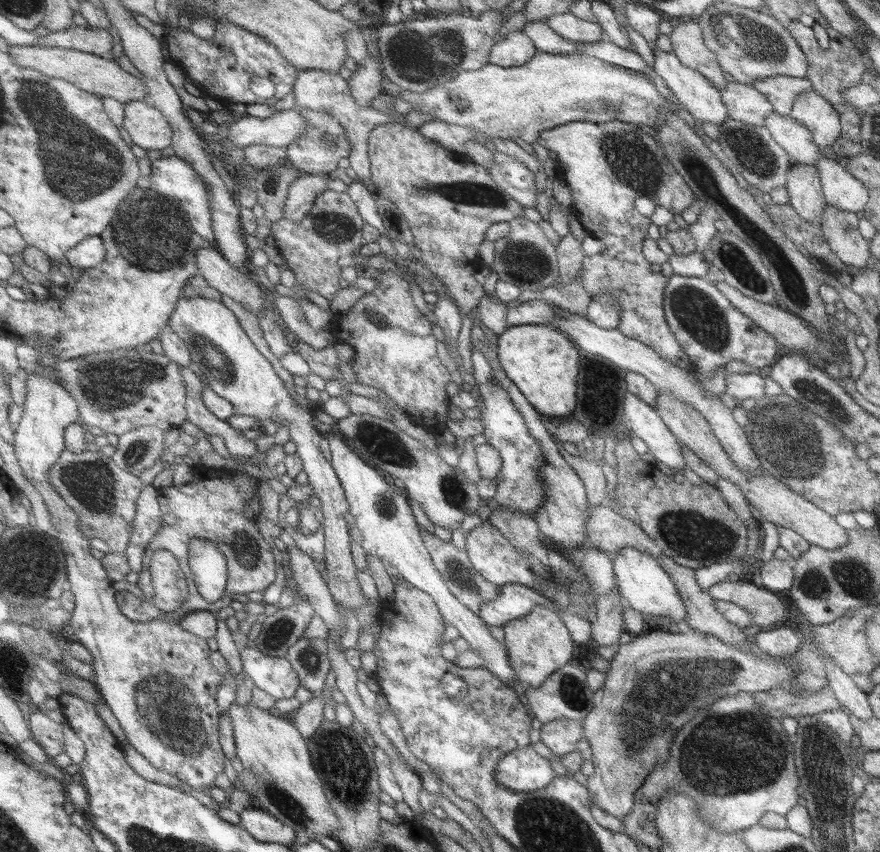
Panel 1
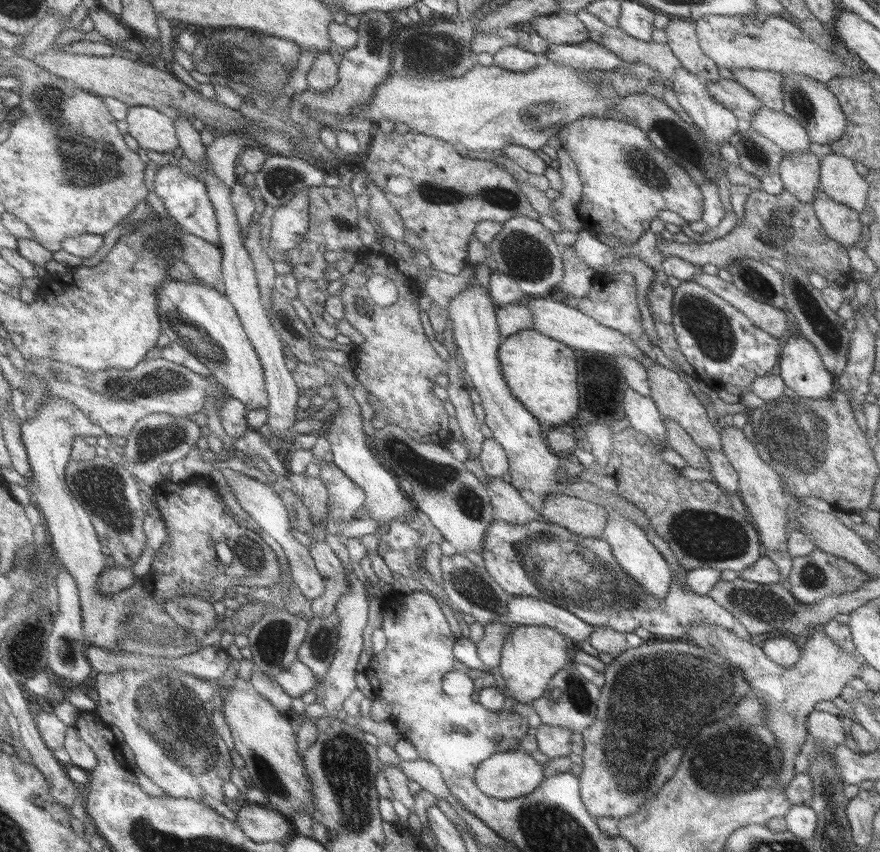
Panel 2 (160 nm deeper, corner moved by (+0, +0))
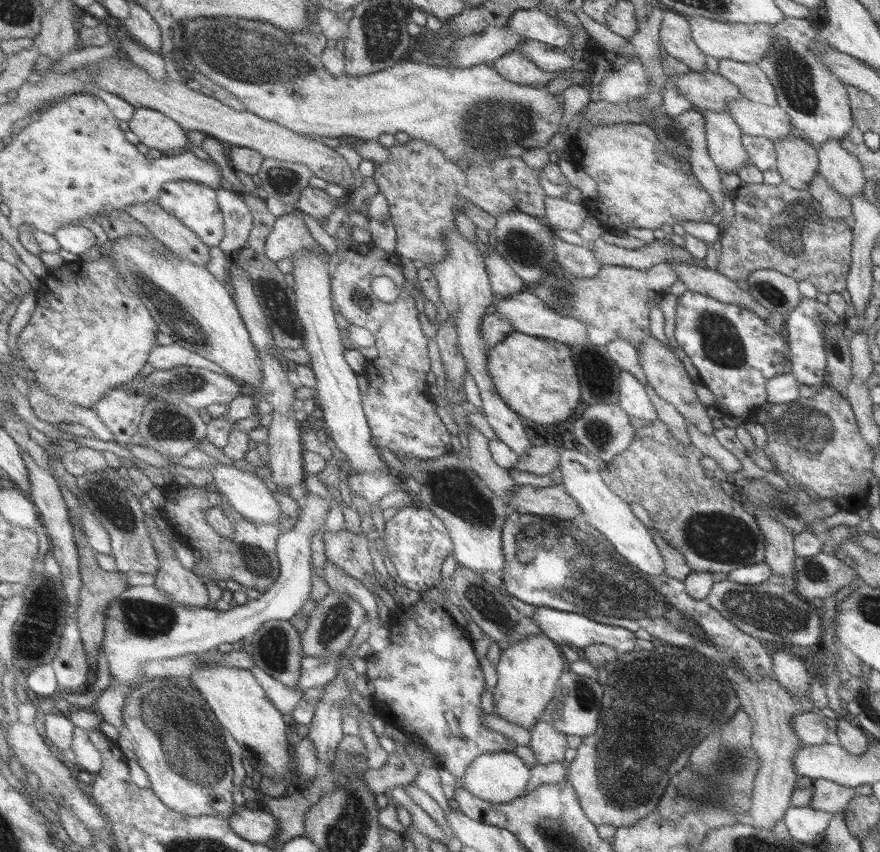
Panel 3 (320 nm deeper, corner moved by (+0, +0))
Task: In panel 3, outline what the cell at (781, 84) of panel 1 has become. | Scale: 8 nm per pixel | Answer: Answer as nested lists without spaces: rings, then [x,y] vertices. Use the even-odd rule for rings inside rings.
[[[721,59],[717,63],[717,74],[733,84],[741,97],[770,107],[776,104],[774,88],[755,63]]]

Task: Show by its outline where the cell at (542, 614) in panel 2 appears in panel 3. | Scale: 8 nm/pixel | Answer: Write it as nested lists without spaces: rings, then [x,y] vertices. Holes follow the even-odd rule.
[[[537,606],[537,611],[529,618],[533,619],[540,626],[542,634],[550,637],[555,644],[558,646],[566,644],[578,652],[581,652],[582,648],[589,645],[604,644],[609,648],[613,648],[616,655],[621,655],[629,653],[637,647],[635,644],[636,636],[630,630],[599,624],[580,614],[561,612],[559,610],[545,608],[544,606]]]

